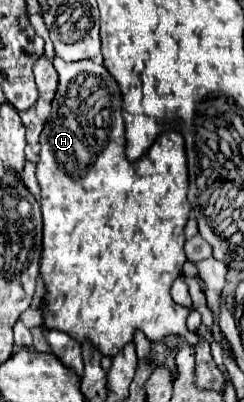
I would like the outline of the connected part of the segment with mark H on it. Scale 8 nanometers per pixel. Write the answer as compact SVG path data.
M54 58L52 62L60 82L52 102L52 118L40 136L42 150L36 166L44 220L40 256L40 276L46 290L42 296L44 328L66 332L80 344L88 340L102 356L110 358L134 340L136 330L142 330L148 342L178 334L195 346L199 336L186 328L186 318L192 308L178 306L170 296L170 286L186 262L184 224L190 214L190 204L186 198L188 170L184 140L178 132L170 130L154 142L148 154L130 164L124 154L122 94L104 64L92 60L70 64L62 58Z

